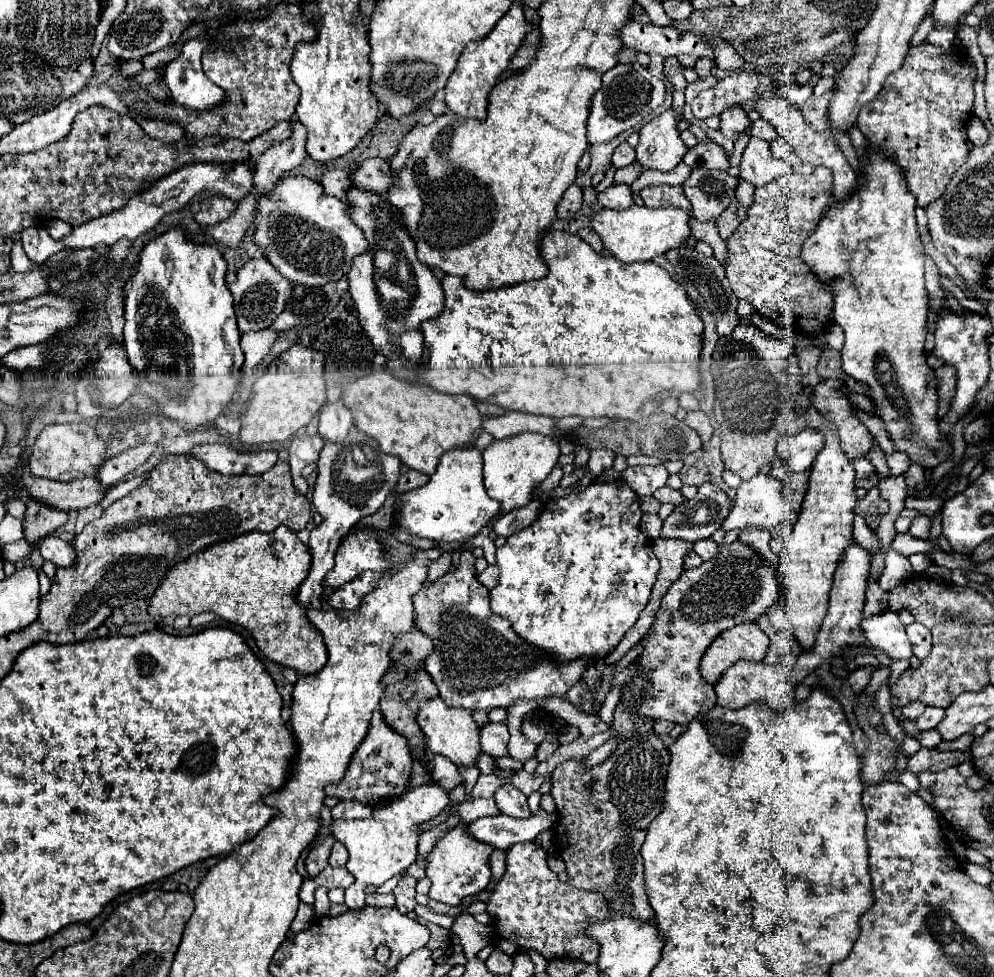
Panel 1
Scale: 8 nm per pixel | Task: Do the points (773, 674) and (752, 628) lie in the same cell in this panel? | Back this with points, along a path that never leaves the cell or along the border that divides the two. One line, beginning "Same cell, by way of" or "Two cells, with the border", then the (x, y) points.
Two cells, with the border (715, 686), (721, 679), (721, 676), (738, 661), (764, 662)

